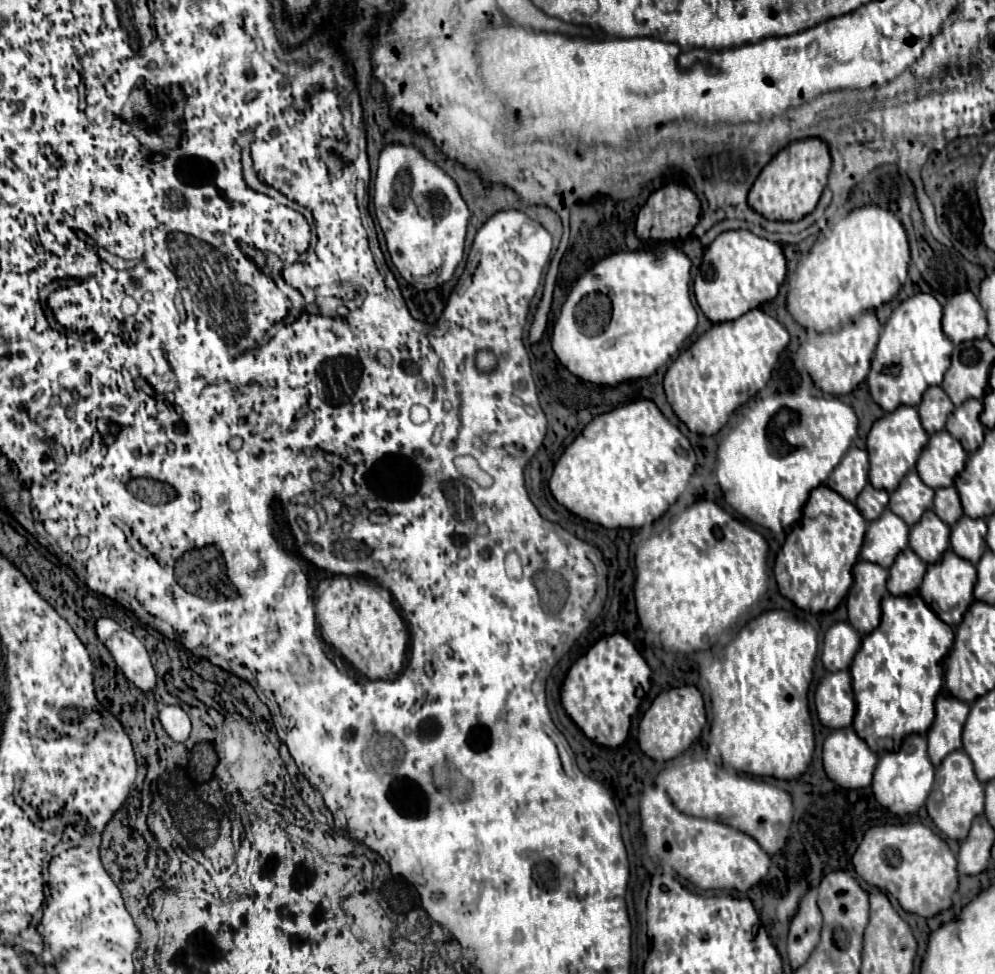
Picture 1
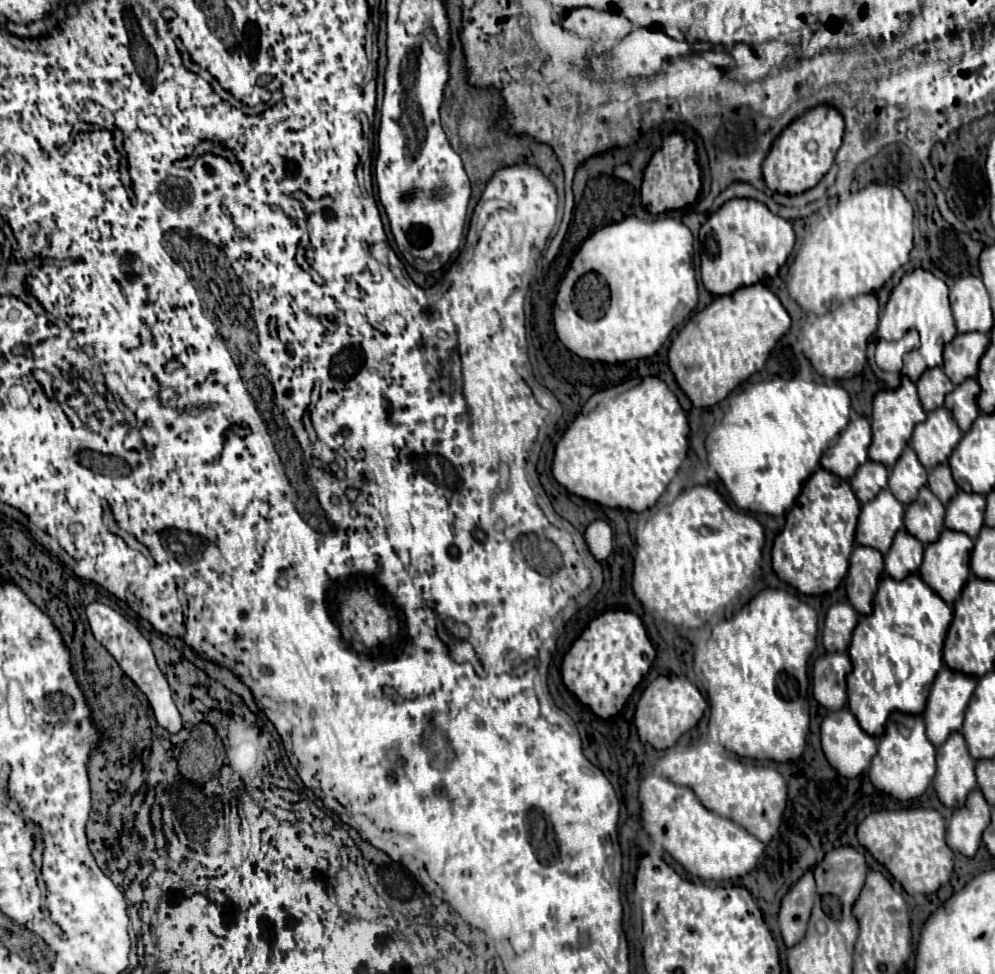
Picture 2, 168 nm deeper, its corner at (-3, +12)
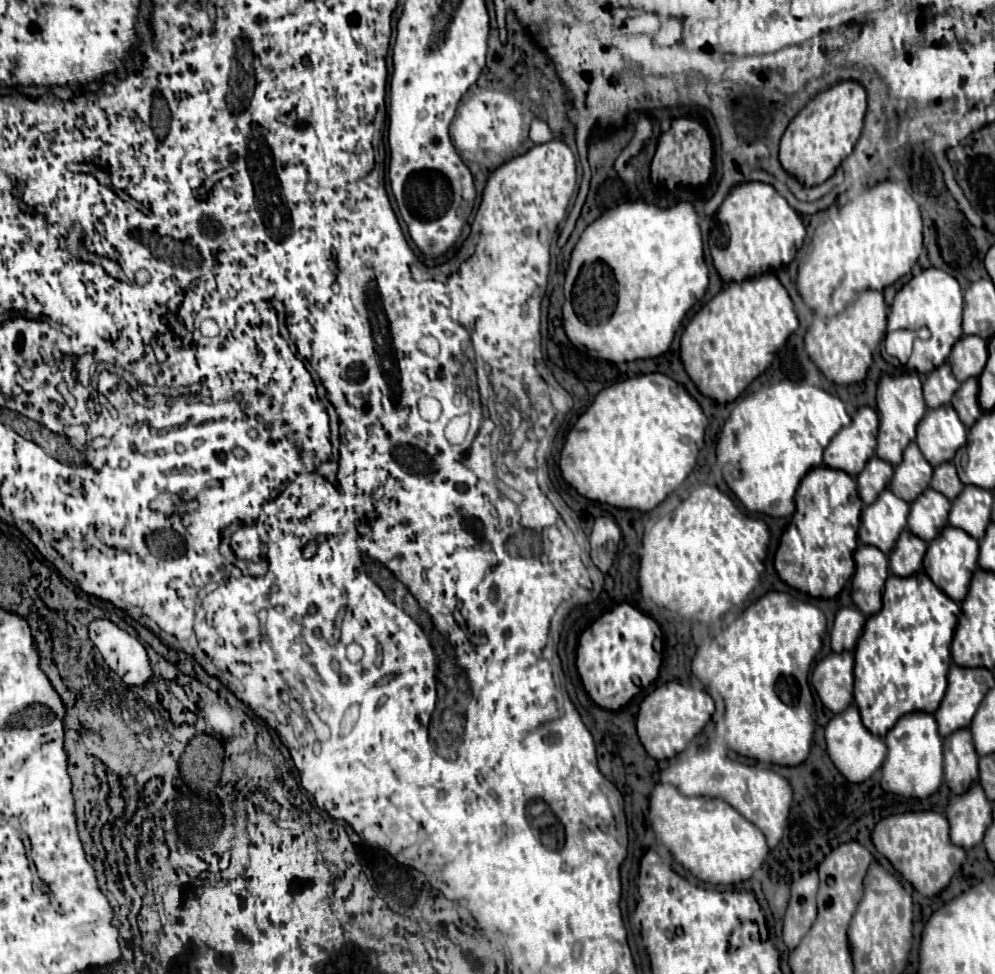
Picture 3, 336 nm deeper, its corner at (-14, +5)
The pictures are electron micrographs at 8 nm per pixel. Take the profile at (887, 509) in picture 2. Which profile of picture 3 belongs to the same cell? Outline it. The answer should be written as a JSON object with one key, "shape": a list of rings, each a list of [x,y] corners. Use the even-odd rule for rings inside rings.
{"shape":[[[885,489],[871,505],[863,507],[857,533],[859,541],[865,545],[875,545],[887,555],[907,525],[907,513],[909,503]]]}

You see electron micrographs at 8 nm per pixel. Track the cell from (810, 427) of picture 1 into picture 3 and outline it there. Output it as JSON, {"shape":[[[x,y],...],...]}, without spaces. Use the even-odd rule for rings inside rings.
{"shape":[[[789,379],[747,395],[731,411],[717,443],[717,461],[733,467],[733,473],[725,475],[729,489],[749,511],[767,513],[773,517],[791,517],[795,511],[795,489],[799,487],[799,481],[807,471],[823,463],[823,449],[829,445],[831,437],[847,425],[847,421],[851,421],[851,415],[845,411],[845,403],[839,397],[819,387],[793,383]]]}

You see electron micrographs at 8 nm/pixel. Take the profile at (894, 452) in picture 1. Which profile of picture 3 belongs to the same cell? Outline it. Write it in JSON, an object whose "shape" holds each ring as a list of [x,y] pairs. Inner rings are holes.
{"shape":[[[901,373],[901,375],[881,375],[877,383],[877,411],[879,411],[879,435],[877,435],[877,457],[897,465],[903,459],[903,449],[915,439],[915,429],[927,411],[921,381],[917,373]]]}

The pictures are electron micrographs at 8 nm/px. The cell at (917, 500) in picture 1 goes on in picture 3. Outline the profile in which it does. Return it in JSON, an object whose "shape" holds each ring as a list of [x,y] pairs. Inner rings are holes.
{"shape":[[[911,441],[903,451],[903,461],[895,465],[893,477],[889,481],[889,489],[897,497],[903,497],[903,501],[911,503],[919,493],[923,493],[923,489],[929,487],[931,473],[933,467],[923,457],[923,453],[919,453],[915,441]]]}

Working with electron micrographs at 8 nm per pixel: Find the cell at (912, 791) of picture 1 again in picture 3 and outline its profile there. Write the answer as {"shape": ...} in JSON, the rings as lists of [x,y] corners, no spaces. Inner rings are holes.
{"shape":[[[909,713],[903,715],[885,735],[887,759],[881,767],[881,787],[889,793],[903,797],[929,797],[943,781],[943,745],[937,731],[937,721],[931,713]]]}

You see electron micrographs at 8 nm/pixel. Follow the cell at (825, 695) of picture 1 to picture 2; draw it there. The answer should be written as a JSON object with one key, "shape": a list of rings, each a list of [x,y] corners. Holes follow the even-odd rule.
{"shape":[[[826,654],[812,670],[812,694],[828,710],[842,710],[848,702],[846,674],[852,670],[848,654]]]}

